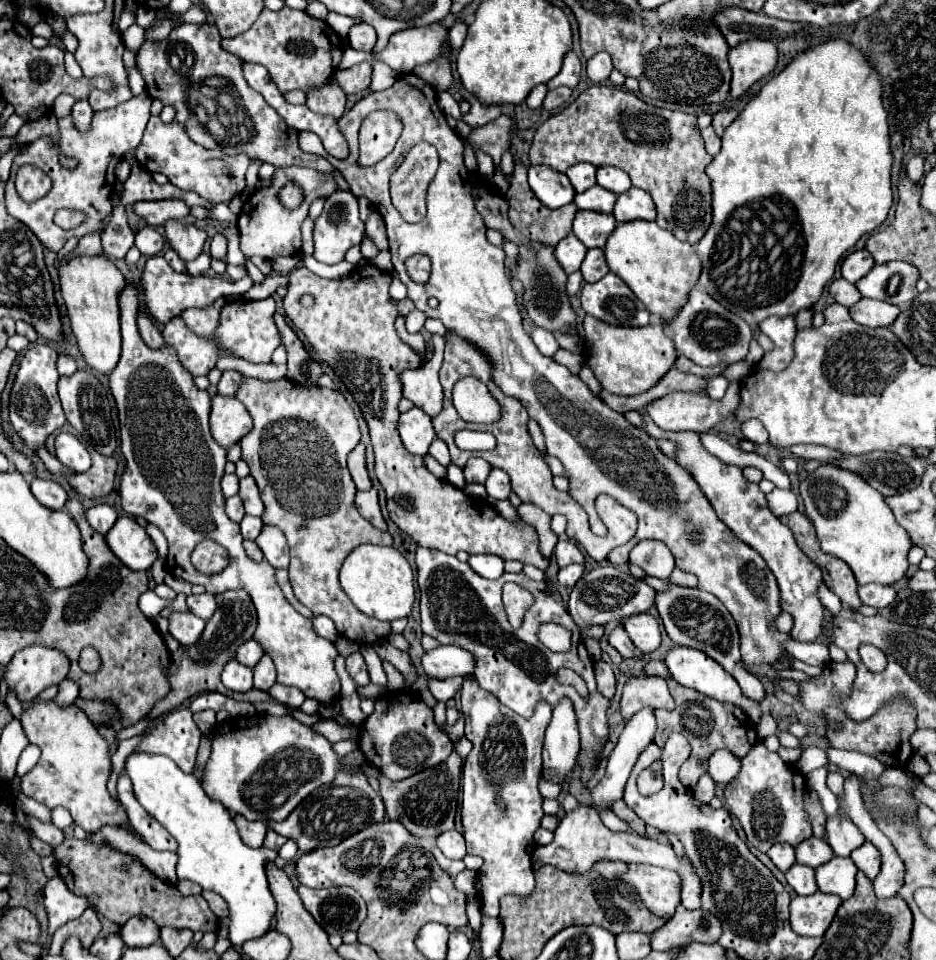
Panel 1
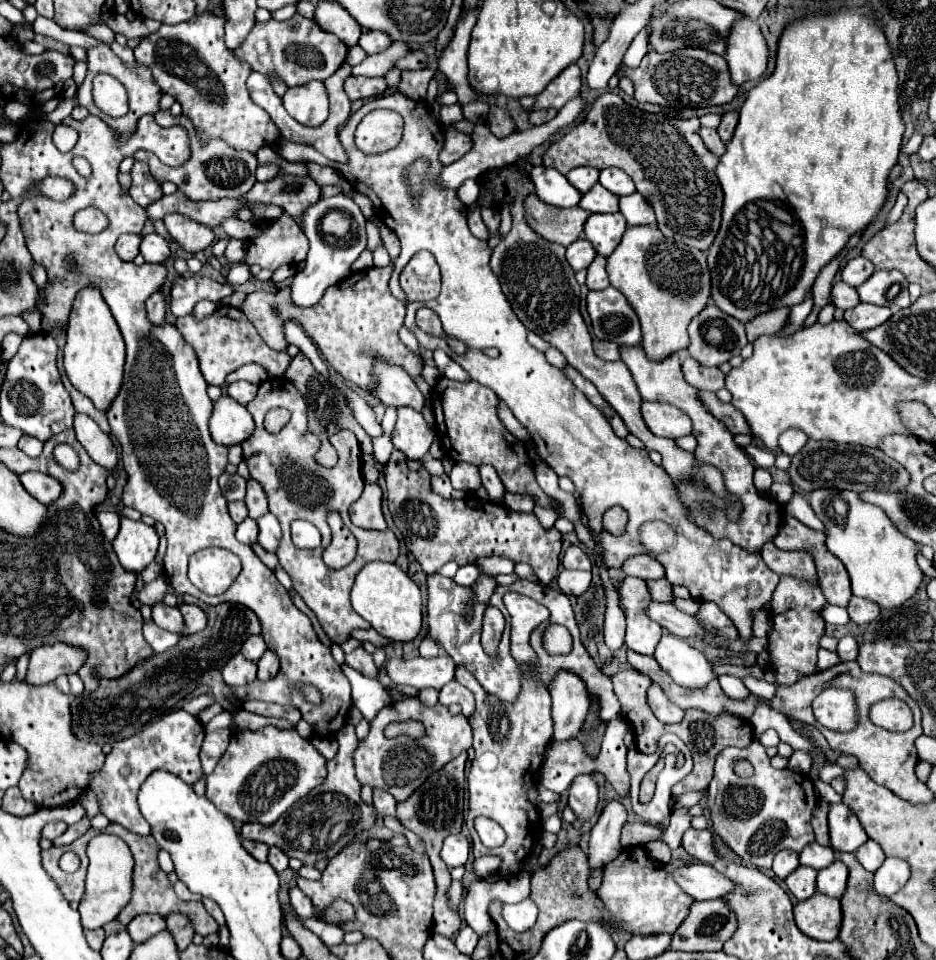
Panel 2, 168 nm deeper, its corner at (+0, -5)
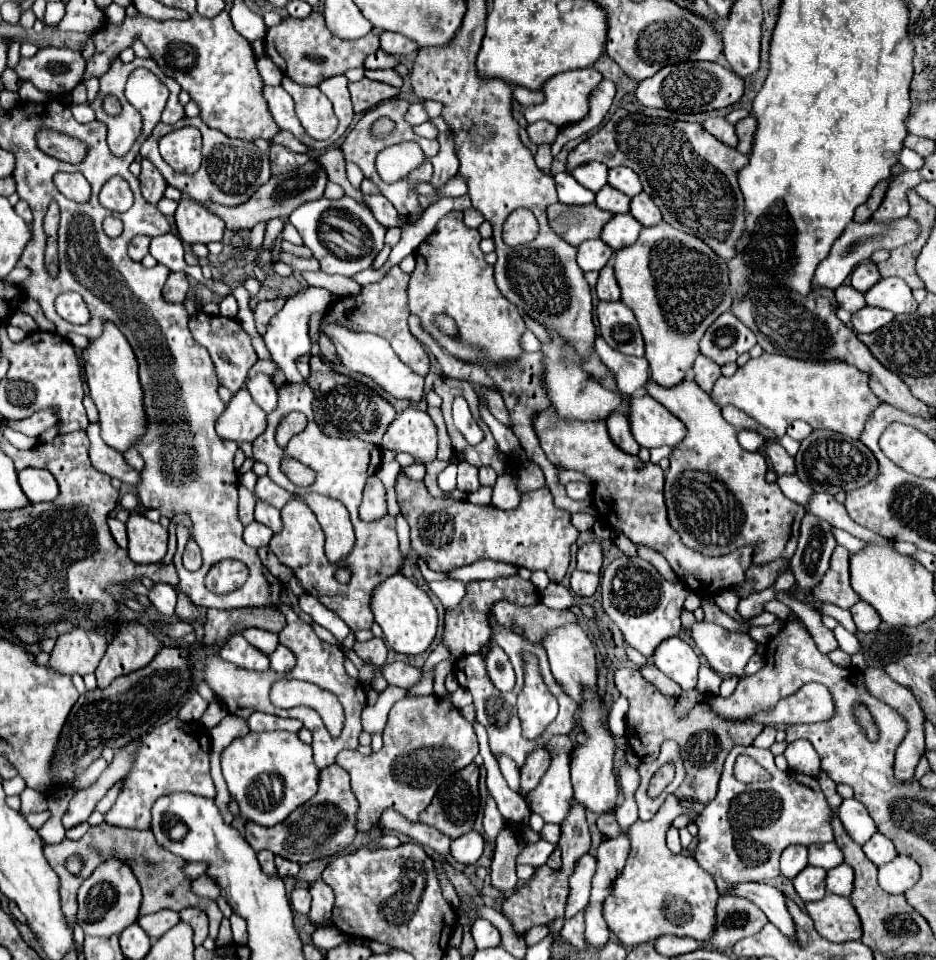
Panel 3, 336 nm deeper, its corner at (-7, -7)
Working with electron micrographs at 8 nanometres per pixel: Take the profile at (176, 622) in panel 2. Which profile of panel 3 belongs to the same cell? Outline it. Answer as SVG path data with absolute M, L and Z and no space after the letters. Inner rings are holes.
M154 584L152 590L148 592L150 602L154 604L154 608L170 618L174 614L174 606L176 606L176 590L170 584Z

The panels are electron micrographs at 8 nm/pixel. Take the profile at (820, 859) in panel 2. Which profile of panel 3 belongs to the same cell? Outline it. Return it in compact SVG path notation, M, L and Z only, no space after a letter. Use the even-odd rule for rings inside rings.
M836 842L810 844L808 846L808 864L810 866L820 866L824 870L830 870L830 868L836 868L838 864L842 864L842 862L844 862L842 850L838 850L838 844Z

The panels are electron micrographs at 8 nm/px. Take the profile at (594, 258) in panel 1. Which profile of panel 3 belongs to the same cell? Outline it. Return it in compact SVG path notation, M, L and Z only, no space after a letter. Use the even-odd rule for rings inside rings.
M606 264L600 270L600 278L598 278L598 284L596 284L596 294L598 294L600 300L606 300L606 302L620 300L620 288L618 288L618 282L614 278L612 264Z

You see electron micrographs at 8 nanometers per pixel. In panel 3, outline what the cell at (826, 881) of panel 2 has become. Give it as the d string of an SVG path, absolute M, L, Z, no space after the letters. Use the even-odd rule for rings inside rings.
M840 864L828 872L826 888L838 896L850 896L854 890L854 872L848 864Z

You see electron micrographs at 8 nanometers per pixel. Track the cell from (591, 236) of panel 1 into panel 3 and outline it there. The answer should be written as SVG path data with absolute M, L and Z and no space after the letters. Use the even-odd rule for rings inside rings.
M616 214L602 230L602 240L612 248L620 250L624 246L630 246L636 242L638 234L642 230L642 224L632 214Z

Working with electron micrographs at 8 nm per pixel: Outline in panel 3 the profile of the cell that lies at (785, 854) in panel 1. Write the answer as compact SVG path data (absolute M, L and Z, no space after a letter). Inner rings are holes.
M788 846L784 852L782 852L782 858L780 858L780 870L786 878L796 878L796 874L800 870L804 870L808 866L808 856L806 856L806 846Z

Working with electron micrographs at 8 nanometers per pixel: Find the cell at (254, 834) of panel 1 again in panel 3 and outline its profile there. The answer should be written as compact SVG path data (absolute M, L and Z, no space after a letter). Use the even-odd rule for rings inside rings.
M262 850L258 854L258 862L260 862L260 868L264 874L268 876L276 876L276 866L274 866L274 854L268 852L268 850Z

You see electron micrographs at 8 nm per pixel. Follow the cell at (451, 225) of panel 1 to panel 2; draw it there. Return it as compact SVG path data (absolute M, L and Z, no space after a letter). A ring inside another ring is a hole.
M401 92L385 94L375 100L365 102L357 112L351 114L339 140L349 154L347 164L327 162L323 154L313 154L313 148L307 144L281 140L277 152L295 164L323 164L333 166L343 178L347 178L359 194L365 194L373 200L375 216L383 220L399 238L401 252L393 260L393 274L389 280L391 294L397 300L407 304L405 326L413 330L419 344L427 350L441 348L445 350L473 380L491 388L499 400L503 400L513 416L529 430L537 452L541 458L555 470L557 476L567 476L573 480L575 490L581 494L583 512L587 516L587 528L601 544L603 558L609 570L621 570L623 562L629 556L643 552L663 562L667 570L667 580L671 584L681 584L691 592L693 600L711 600L715 602L737 626L739 638L753 638L753 612L763 610L772 600L773 590L779 583L779 576L769 570L759 552L747 552L733 544L729 538L715 538L705 528L697 526L691 518L687 504L679 500L679 492L667 472L653 464L645 448L633 448L627 440L619 438L609 420L601 414L599 408L589 404L589 400L571 384L563 370L547 364L545 356L527 342L527 330L521 320L511 310L497 276L493 274L489 260L491 248L483 240L475 238L467 226L467 208L459 200L457 190L439 186L439 174L443 164L439 162L439 152L445 144L443 126L437 120L431 120L431 112L423 102L411 100ZM375 108L389 108L403 116L407 134L397 148L379 154L365 156L357 150L354 134L363 114L369 114ZM415 158L427 158L431 162L431 172L419 204L413 204L407 188L403 186L403 170ZM419 250L429 250L443 276L441 294L429 302L407 302L405 292L399 286L399 272ZM427 306L435 310L441 318L443 332L449 338L461 340L469 350L465 354L455 354L443 336L431 336L415 324L415 312ZM485 348L497 348L499 356L489 358L483 354ZM609 506L623 506L629 512L629 524L625 536L611 536L601 526L601 516Z

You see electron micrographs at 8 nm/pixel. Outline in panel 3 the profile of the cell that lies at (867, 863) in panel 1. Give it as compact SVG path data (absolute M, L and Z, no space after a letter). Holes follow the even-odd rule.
M876 832L864 846L864 854L876 864L876 866L882 866L886 862L890 862L892 858L896 858L896 846L890 838L886 838L884 834Z

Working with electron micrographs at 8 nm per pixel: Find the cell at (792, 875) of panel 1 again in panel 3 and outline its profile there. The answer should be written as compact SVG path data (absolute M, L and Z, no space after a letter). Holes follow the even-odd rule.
M806 866L792 882L798 892L798 896L804 902L820 900L826 894L826 870L816 868L816 866Z

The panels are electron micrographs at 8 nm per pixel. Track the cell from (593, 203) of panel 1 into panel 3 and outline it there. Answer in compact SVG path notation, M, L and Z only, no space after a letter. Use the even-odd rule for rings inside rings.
M604 186L596 194L596 204L612 214L626 214L630 210L630 198L612 186Z

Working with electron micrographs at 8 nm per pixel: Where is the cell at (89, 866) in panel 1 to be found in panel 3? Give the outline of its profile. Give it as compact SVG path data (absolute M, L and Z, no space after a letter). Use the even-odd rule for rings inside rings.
M98 824L98 826L92 826L80 840L68 840L64 838L60 844L54 844L54 846L44 846L44 856L48 860L48 864L52 866L52 870L58 874L60 878L60 898L62 898L62 912L64 916L70 920L70 918L76 918L76 892L78 892L78 886L94 872L94 868L98 868L104 860L116 856L118 860L126 862L132 870L134 870L134 876L138 878L140 886L142 886L142 906L140 906L140 916L146 916L150 912L158 912L162 908L170 908L174 912L180 912L182 908L186 906L198 906L200 910L204 910L210 918L210 936L212 940L218 938L218 926L220 926L220 920L222 920L222 912L216 904L216 900L210 900L210 898L202 898L198 894L192 892L192 880L182 872L186 860L184 858L178 858L174 856L172 852L160 848L156 844L156 838L150 830L134 830L134 828L120 828L120 826L110 826L110 824ZM70 856L80 856L82 858L82 870L78 874L72 874L68 872L66 868L66 860Z

